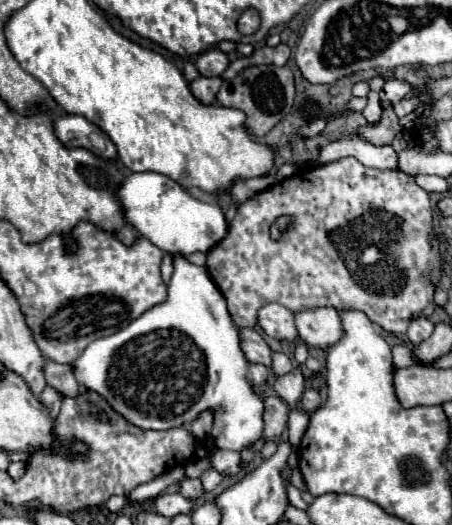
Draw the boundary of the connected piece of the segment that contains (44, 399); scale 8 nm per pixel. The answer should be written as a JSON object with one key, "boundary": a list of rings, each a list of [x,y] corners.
{"boundary":[[[47,387],[47,389],[39,395],[39,399],[41,399],[41,403],[45,403],[45,405],[49,407],[51,417],[55,417],[55,415],[59,413],[59,409],[61,409],[61,395],[59,395],[57,389]]]}

